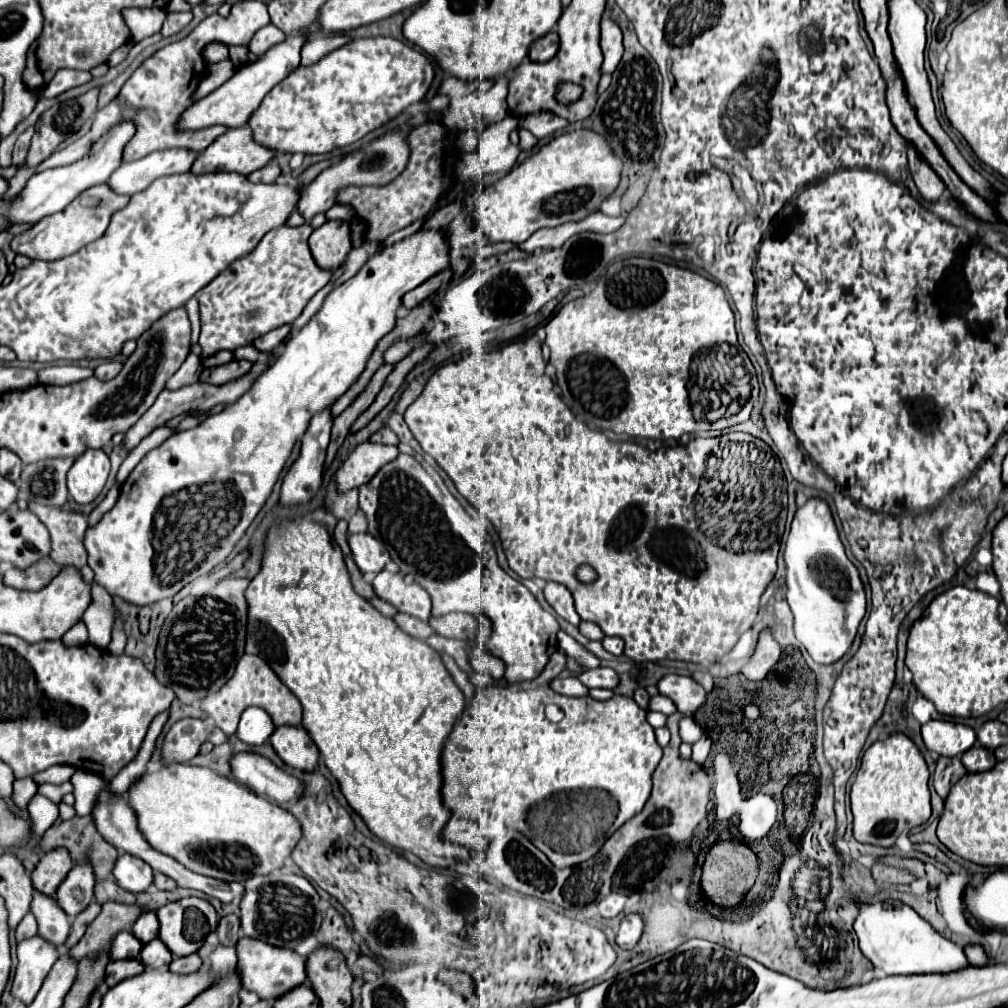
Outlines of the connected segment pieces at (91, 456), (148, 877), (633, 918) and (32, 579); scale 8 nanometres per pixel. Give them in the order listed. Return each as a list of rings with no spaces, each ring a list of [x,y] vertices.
[[[86,450],[68,470],[68,490],[78,504],[92,502],[104,488],[110,472],[110,458],[104,450]]]
[[[122,854],[116,860],[114,866],[114,876],[116,882],[128,890],[128,892],[146,892],[148,886],[152,884],[152,868],[144,864],[144,860],[132,856],[132,854]]]
[[[626,914],[618,926],[616,944],[622,950],[634,948],[642,936],[642,928],[644,928],[644,924],[642,924],[642,918],[638,914]]]
[[[44,558],[26,570],[12,568],[2,578],[6,586],[16,590],[40,590],[48,584],[48,580],[52,580],[52,576],[56,576],[58,570],[60,566],[52,558]]]

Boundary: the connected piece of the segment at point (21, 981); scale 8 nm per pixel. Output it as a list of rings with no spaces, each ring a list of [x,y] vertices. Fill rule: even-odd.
[[[40,934],[18,942],[18,968],[12,984],[12,996],[30,1004],[40,992],[48,972],[60,958],[60,950]]]

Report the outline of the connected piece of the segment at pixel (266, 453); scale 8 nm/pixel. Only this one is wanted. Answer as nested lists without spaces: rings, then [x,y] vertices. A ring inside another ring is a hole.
[[[428,230],[428,232],[416,232],[412,234],[410,238],[394,244],[394,246],[388,246],[384,248],[382,252],[376,252],[374,256],[370,256],[370,260],[360,268],[360,272],[356,276],[352,276],[350,280],[346,280],[342,286],[334,288],[328,298],[324,300],[324,306],[320,308],[320,312],[302,328],[298,330],[286,344],[284,344],[284,350],[282,354],[278,356],[278,360],[266,370],[262,372],[256,382],[252,384],[252,388],[240,396],[240,400],[236,400],[234,404],[230,404],[226,410],[222,410],[220,414],[214,414],[210,418],[206,418],[200,426],[192,428],[192,430],[184,430],[184,432],[178,432],[174,434],[172,438],[168,438],[162,446],[150,450],[140,462],[138,466],[130,472],[128,480],[122,484],[120,488],[120,496],[114,504],[114,508],[110,512],[106,512],[98,524],[94,526],[88,526],[86,530],[86,536],[84,536],[84,546],[86,546],[86,552],[88,552],[88,566],[94,570],[94,582],[100,584],[102,588],[108,590],[110,596],[118,596],[130,604],[136,604],[136,606],[146,606],[146,604],[154,604],[158,600],[164,600],[164,598],[170,598],[174,594],[178,594],[188,582],[192,582],[194,578],[202,576],[202,574],[208,574],[212,568],[216,568],[218,564],[222,564],[228,554],[232,552],[232,548],[238,544],[238,540],[246,534],[248,526],[252,524],[252,520],[258,516],[258,512],[262,510],[262,506],[266,504],[266,500],[270,498],[272,494],[272,488],[280,476],[280,472],[284,470],[284,464],[288,462],[296,442],[304,436],[304,432],[308,430],[308,424],[310,420],[320,414],[322,410],[330,408],[356,380],[358,376],[364,372],[366,368],[366,362],[368,358],[372,356],[372,352],[376,350],[376,344],[380,338],[384,338],[388,332],[392,332],[392,328],[396,326],[396,312],[398,308],[402,306],[402,298],[406,292],[414,290],[416,286],[420,286],[422,282],[426,282],[430,276],[438,274],[440,270],[446,270],[450,264],[450,256],[448,256],[448,244],[444,240],[444,234],[442,232],[436,232],[436,230]]]

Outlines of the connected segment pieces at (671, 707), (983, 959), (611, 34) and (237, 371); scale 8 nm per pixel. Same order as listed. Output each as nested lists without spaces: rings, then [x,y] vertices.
[[[656,694],[656,696],[652,696],[652,698],[650,698],[650,710],[662,712],[662,714],[666,714],[666,716],[670,716],[670,714],[678,712],[676,704],[674,704],[668,696],[662,696],[662,694]]]
[[[966,944],[964,954],[966,954],[970,964],[988,964],[992,960],[982,944]]]
[[[604,18],[602,20],[602,38],[600,38],[600,48],[604,54],[604,62],[602,62],[602,74],[612,74],[616,64],[622,58],[622,32],[618,28],[618,24],[614,24],[612,20]]]
[[[232,360],[232,362],[224,364],[224,366],[210,368],[210,370],[206,372],[206,380],[208,380],[210,384],[218,384],[218,386],[220,386],[220,384],[228,384],[228,382],[238,380],[238,378],[242,378],[244,374],[248,374],[250,368],[252,368],[252,362],[248,362],[248,360]]]

